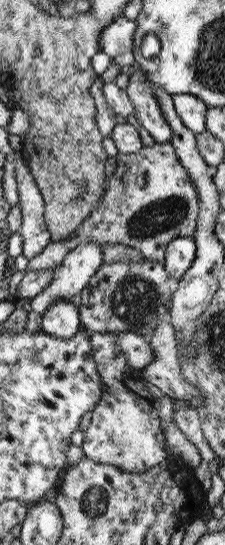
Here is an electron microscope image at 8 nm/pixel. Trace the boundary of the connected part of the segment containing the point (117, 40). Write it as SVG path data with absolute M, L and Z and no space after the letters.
M124 16L117 17L100 34L100 51L107 56L116 57L132 52L136 22Z

